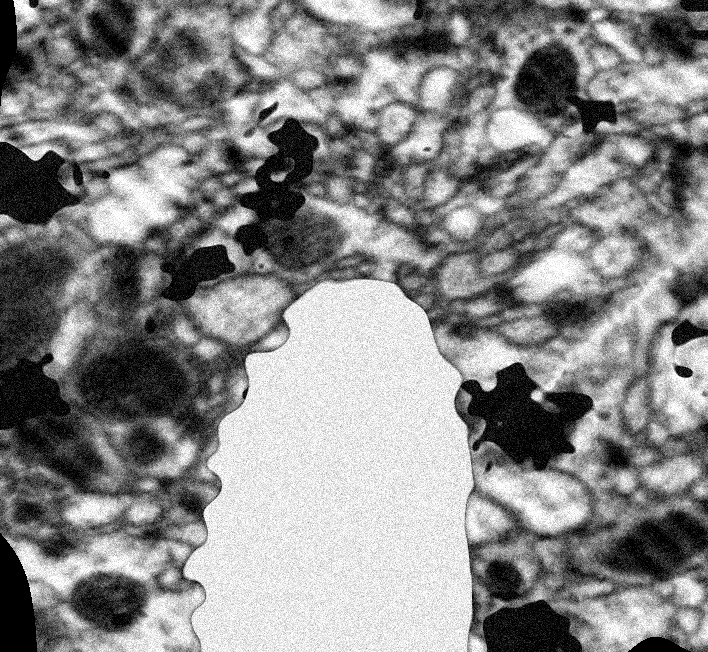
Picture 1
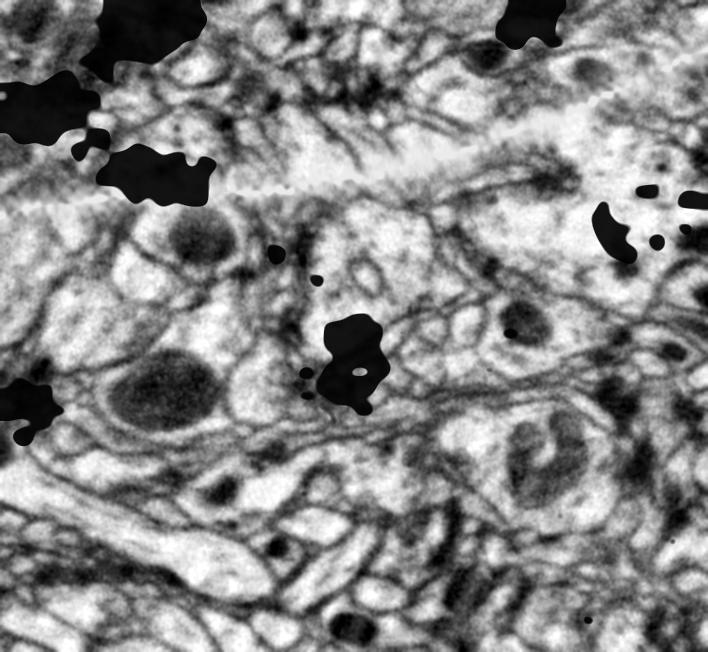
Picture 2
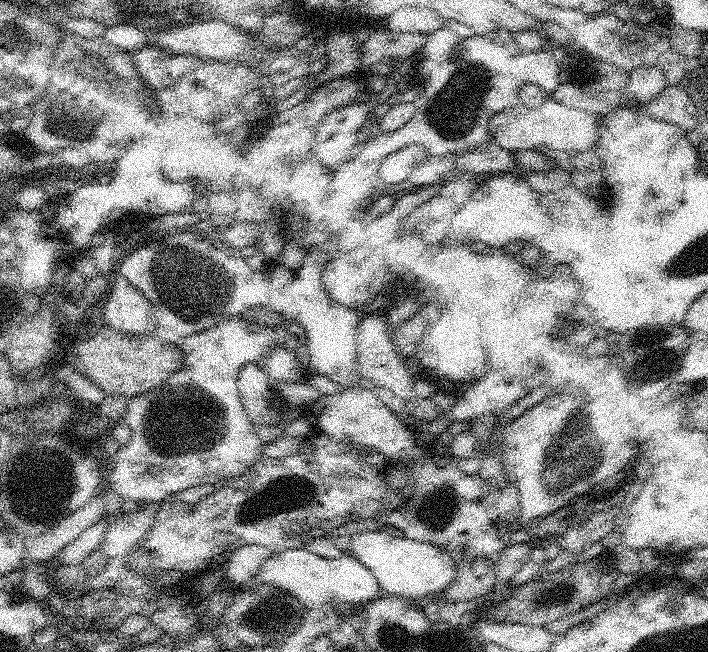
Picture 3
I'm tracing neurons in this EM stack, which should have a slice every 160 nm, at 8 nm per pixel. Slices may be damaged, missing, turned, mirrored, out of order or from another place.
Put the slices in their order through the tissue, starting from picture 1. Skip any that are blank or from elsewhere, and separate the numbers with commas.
1, 3, 2

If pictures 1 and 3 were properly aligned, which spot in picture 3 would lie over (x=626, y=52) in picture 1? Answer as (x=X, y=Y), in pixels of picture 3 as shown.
(x=547, y=87)

